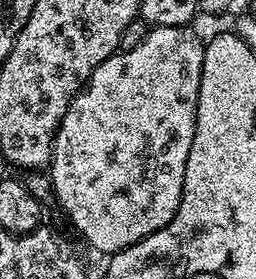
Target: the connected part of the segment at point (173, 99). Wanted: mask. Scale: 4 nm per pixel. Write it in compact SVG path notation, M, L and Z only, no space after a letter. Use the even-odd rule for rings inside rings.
M157 26L149 29L148 36L138 48L120 50L110 55L105 62L98 64L98 68L90 76L90 80L84 89L77 94L76 99L70 104L66 116L56 133L56 139L52 145L52 160L50 163L50 177L52 180L52 193L59 200L62 209L68 213L72 226L93 246L101 250L104 256L111 256L130 245L138 244L144 238L149 238L155 230L162 229L164 223L171 220L173 214L178 212L180 202L180 184L182 181L182 162L178 157L172 158L172 142L185 144L181 147L180 154L183 159L190 156L188 145L194 144L194 132L196 131L196 101L200 91L200 77L202 76L202 64L204 63L205 43L200 42L198 35L188 26Z

